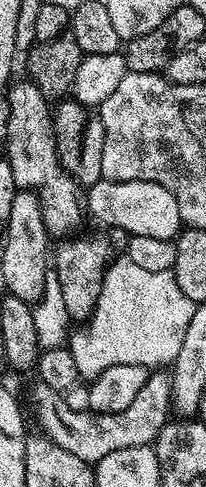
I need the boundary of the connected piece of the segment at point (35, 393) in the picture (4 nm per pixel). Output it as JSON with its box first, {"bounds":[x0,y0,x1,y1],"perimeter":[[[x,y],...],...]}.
{"bounds":[30,369,171,465],"perimeter":[[[154,369],[147,374],[144,389],[136,393],[128,409],[120,409],[115,415],[100,415],[96,411],[77,411],[68,409],[63,396],[48,385],[35,382],[30,391],[34,402],[34,415],[38,418],[41,434],[48,436],[60,449],[68,449],[80,461],[95,465],[108,453],[116,449],[127,449],[133,446],[148,446],[157,440],[162,426],[171,418],[170,376],[165,370]]]}

